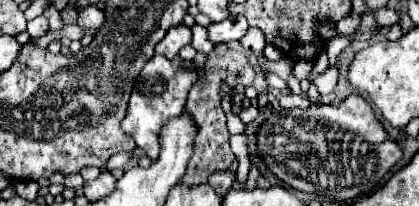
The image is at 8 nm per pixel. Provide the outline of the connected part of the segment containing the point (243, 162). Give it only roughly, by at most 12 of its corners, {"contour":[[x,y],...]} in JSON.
{"contour":[[247,136],[230,138],[238,160],[236,183],[242,185],[250,171]]}

